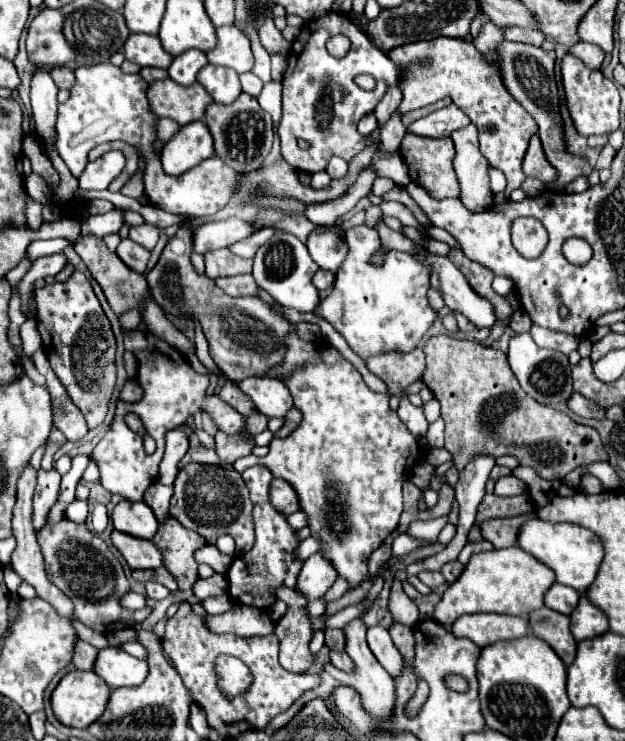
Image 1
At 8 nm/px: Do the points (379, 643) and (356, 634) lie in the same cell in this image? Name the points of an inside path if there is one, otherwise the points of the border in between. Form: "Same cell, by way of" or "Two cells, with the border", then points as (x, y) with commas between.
Two cells, with the border (367, 629), (367, 643), (370, 650), (374, 653), (376, 660), (384, 667), (384, 670), (390, 676), (393, 676), (394, 679)

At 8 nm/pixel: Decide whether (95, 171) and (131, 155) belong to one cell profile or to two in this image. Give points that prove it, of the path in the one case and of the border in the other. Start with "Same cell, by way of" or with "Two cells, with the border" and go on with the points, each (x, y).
Two cells, with the border (106, 152), (110, 152), (112, 150), (119, 150), (125, 156), (125, 168), (123, 169), (123, 172), (109, 185), (108, 189)

